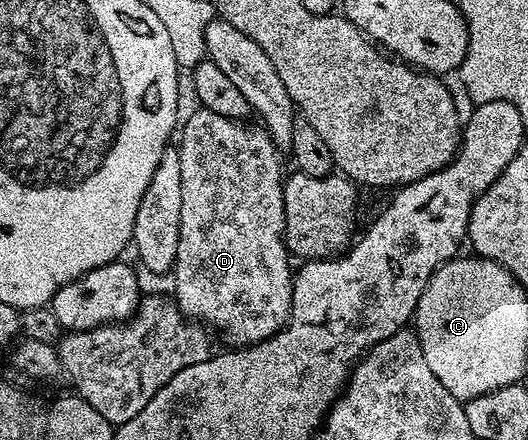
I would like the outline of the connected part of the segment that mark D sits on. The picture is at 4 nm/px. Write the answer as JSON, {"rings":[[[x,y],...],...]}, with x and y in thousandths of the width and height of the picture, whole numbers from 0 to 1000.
{"rings":[[[371,243],[362,266],[354,275],[345,275],[343,300],[347,291],[347,311],[335,320],[335,334],[339,341],[339,366],[343,368],[343,514],[339,516],[339,539],[335,541],[335,586],[331,589],[331,607],[328,611],[328,630],[331,627],[331,666],[328,666],[328,680],[333,691],[339,693],[339,707],[348,718],[390,741],[394,748],[417,755],[426,770],[432,773],[432,784],[438,786],[466,786],[470,782],[492,782],[498,773],[506,773],[513,764],[523,764],[528,755],[536,752],[544,743],[544,727],[551,718],[551,650],[555,643],[555,600],[547,589],[547,575],[544,568],[544,552],[536,548],[536,525],[540,523],[540,450],[536,448],[536,411],[540,407],[540,389],[528,375],[528,355],[532,355],[530,339],[523,336],[513,311],[506,307],[504,298],[496,289],[485,286],[485,291],[473,291],[472,280],[455,277],[451,273],[438,273],[434,266],[420,266],[419,259],[407,259],[396,248],[384,243]]]}

